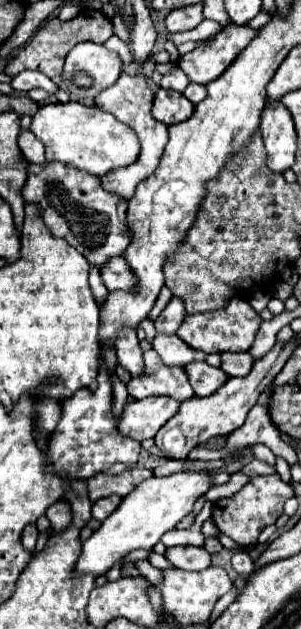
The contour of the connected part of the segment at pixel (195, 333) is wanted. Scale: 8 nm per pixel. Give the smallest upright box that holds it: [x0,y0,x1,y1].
[176,297,262,353]

